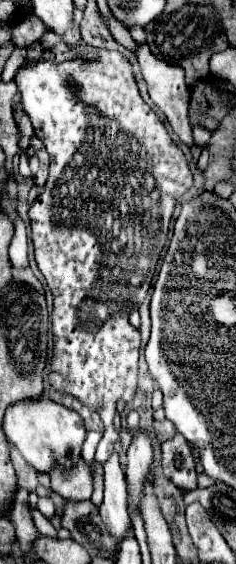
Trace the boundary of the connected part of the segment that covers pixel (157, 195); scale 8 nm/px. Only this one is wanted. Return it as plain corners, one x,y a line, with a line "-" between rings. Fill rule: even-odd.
98,49
98,53
100,53
98,61
74,59
74,61
66,61
66,63
56,65
56,63
50,63
50,61
42,59
36,65
18,69
16,83
18,83
22,107
24,107
24,111
28,113
28,117
30,117
30,121
34,125
34,133
44,143
46,151
50,153
50,175
48,175
48,181
44,185
42,195
30,207
34,259
36,259
36,265
38,265
40,273
44,275
44,279
46,279
46,283
48,283
48,287
52,291
52,297
54,297
54,309
52,309
52,319
54,319
54,361
52,361
52,373
48,375
48,383
54,389
58,389
58,391
64,391
64,393
70,393
70,395
78,397
86,407
94,409
102,417
104,425
109,425
104,426
103,437
94,455
94,460
103,464
112,454
115,443
120,439
114,429
114,421
112,421
114,413
116,413
116,403
118,403
118,399
130,401
134,397
136,381
138,381
140,333
138,333
138,329
134,329
128,323
128,315
130,315
130,311
134,311
142,303
142,299
148,293
148,287
150,287
150,281
154,277
160,253
162,253
162,249
166,245
166,235
168,235
168,225
170,225
172,211
176,207
176,201
190,189
192,173
188,169
184,153
170,139
164,123
158,119
158,115
140,97
138,85
136,85
134,75
132,75
132,65
128,63
128,59
122,53
118,53
118,51

